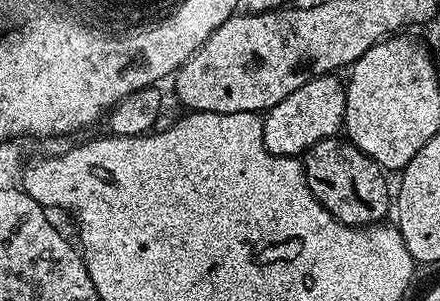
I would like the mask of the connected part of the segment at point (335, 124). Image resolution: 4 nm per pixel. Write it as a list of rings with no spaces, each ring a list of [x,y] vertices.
[[[332,73],[320,74],[310,78],[301,88],[296,88],[286,99],[280,100],[263,114],[263,144],[267,144],[267,152],[278,154],[284,158],[304,155],[319,140],[336,138],[342,133],[345,124],[345,82],[337,79]]]

